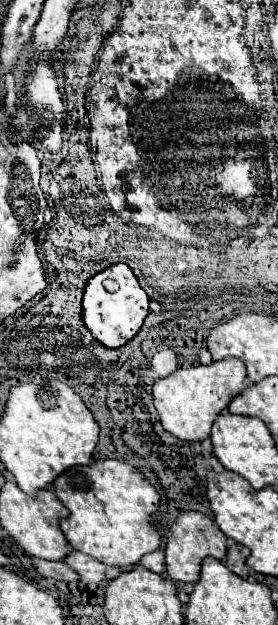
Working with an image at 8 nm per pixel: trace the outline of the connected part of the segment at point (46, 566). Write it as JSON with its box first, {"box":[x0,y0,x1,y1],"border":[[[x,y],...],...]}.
{"box":[32,557,80,583],"border":[[[32,557],[32,565],[36,567],[36,571],[38,571],[42,577],[52,577],[52,579],[66,581],[66,583],[80,581],[80,577],[76,575],[76,571],[70,569],[64,561],[44,561],[44,559],[34,559],[34,557]]]}

